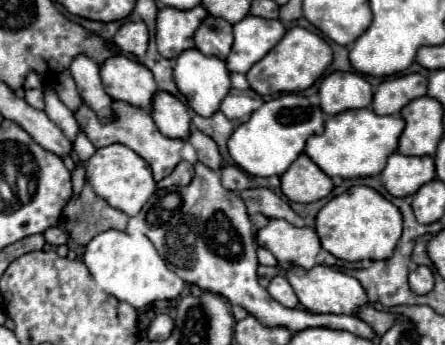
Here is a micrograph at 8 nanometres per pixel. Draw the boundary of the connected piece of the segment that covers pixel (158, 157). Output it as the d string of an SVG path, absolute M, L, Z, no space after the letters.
M114 101L114 109L116 109L116 113L120 113L120 121L114 121L112 125L100 125L100 121L96 121L96 113L92 113L92 109L88 109L88 105L82 105L76 111L76 121L78 121L80 129L88 135L88 139L92 141L92 145L96 149L100 149L100 147L106 147L106 145L112 145L112 143L122 143L122 145L130 147L134 153L138 153L150 165L156 183L162 181L166 175L170 175L172 169L182 161L180 149L182 149L184 141L164 137L156 129L150 113L144 111L144 109L136 109L136 107L120 103L120 101Z

